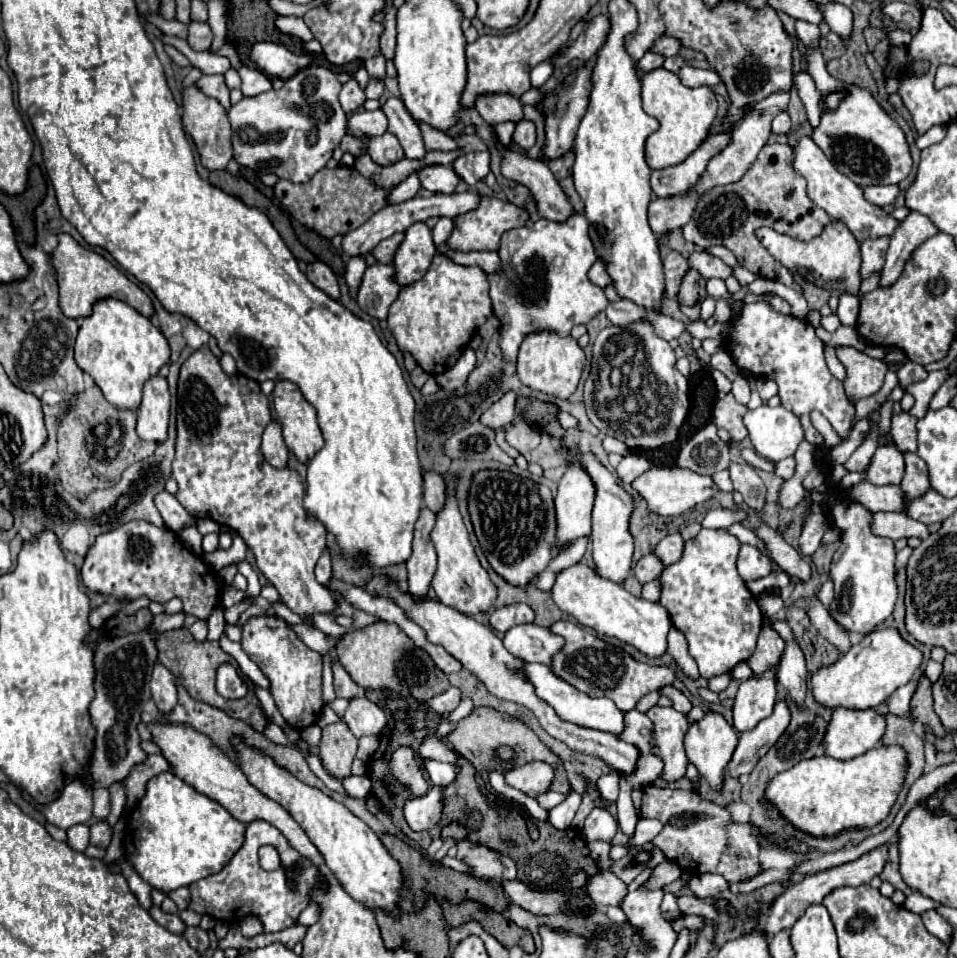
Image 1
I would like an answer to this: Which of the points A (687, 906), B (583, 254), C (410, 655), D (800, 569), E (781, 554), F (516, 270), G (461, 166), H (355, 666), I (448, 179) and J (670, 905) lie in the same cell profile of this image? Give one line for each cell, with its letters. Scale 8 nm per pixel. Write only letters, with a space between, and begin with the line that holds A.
A
B F
C H
D E
G
I
J

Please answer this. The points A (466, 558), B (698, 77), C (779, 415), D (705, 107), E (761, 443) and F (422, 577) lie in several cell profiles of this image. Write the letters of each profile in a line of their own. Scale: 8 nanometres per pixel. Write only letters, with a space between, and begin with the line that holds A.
A
B
C E
D
F

